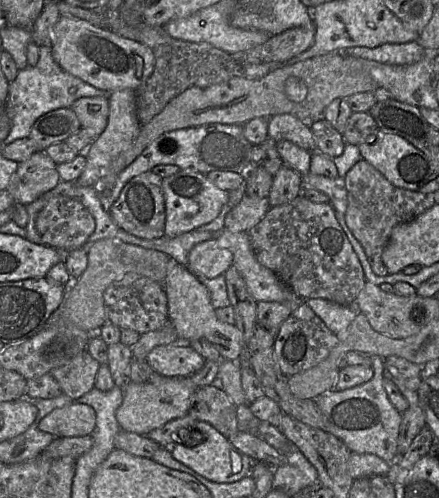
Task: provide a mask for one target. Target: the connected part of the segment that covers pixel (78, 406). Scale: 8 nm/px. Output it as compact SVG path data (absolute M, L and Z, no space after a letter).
M76 401L51 411L38 424L39 430L56 438L91 435L95 426L95 410L87 404Z

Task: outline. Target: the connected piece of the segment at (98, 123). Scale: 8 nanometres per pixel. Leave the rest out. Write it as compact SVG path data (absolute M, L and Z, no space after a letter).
M81 97L70 107L76 114L81 128L98 137L106 128L109 116L108 99L105 97Z

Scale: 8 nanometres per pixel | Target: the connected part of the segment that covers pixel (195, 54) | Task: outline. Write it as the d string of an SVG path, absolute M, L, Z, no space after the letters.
M142 25L139 28L141 43L148 46L154 55L155 65L149 78L135 90L137 117L141 126L150 122L176 96L190 87L207 87L242 75L242 66L232 56L208 43L194 43L171 37L163 26Z

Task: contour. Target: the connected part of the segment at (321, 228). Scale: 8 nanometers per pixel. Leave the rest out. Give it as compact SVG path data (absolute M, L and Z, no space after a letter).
M297 196L288 203L271 207L248 234L258 262L272 270L300 298L320 298L355 307L367 279L330 203Z

